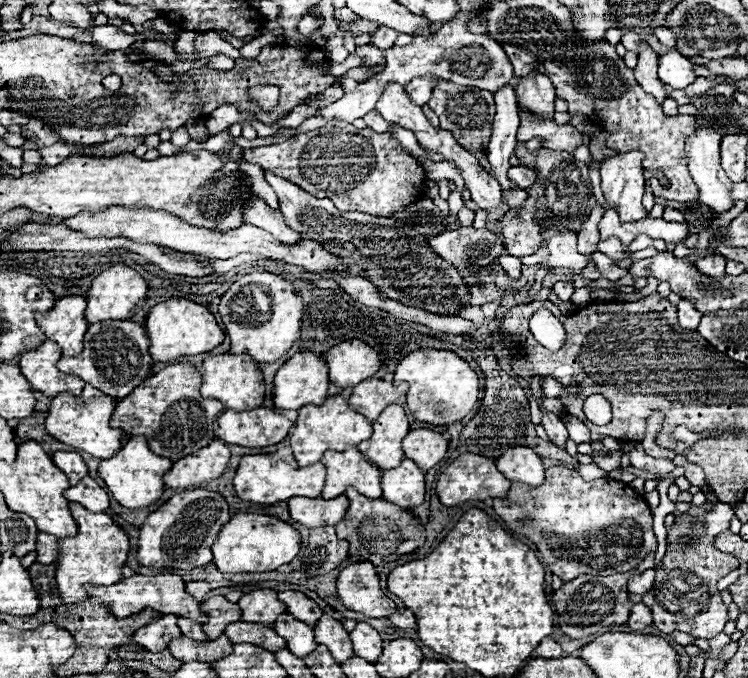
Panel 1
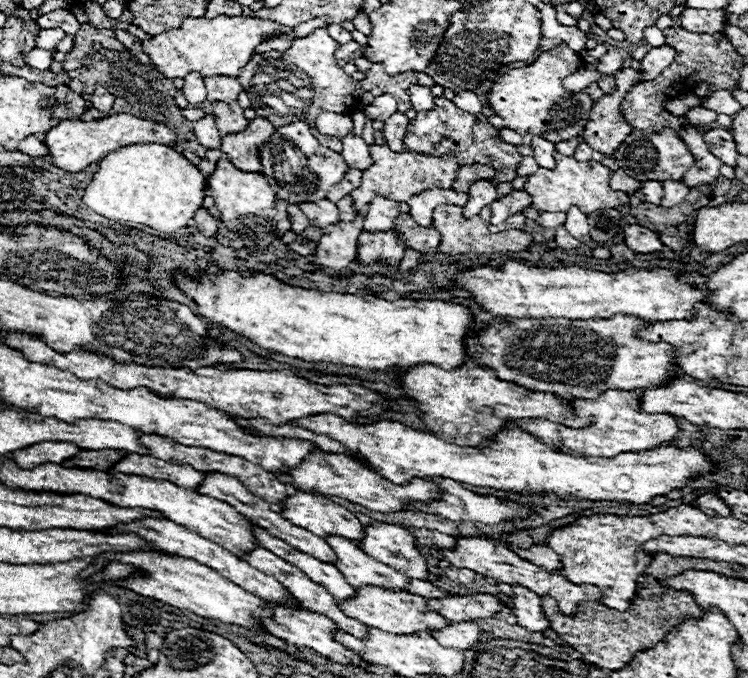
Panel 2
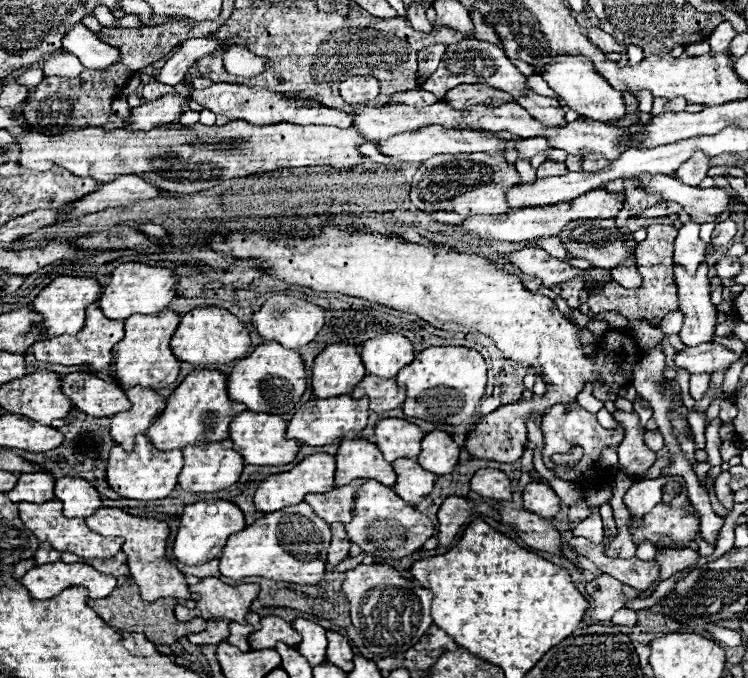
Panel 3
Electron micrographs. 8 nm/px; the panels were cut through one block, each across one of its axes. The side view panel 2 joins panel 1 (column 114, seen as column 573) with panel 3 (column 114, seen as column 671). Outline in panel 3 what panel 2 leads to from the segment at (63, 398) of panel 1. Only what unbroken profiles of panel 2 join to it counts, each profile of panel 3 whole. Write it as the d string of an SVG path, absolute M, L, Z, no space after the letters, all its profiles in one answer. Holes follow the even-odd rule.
M132 386L128 388L128 400L132 402L132 408L110 418L110 436L126 452L132 452L136 434L142 434L152 424L152 420L164 410L166 398L162 398L150 388Z

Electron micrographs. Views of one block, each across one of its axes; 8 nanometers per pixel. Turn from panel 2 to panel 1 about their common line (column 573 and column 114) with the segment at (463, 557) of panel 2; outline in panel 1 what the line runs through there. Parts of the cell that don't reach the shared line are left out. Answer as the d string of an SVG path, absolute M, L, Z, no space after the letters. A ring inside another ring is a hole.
M158 574L158 576L130 576L130 578L122 578L120 582L112 584L112 586L94 586L94 584L86 584L84 586L90 598L98 598L106 604L106 608L116 616L116 618L126 618L128 614L140 612L144 608L152 608L158 610L160 614L176 614L176 616L184 616L196 622L206 622L206 614L200 610L200 602L196 602L190 594L186 594L184 590L184 580L176 574Z

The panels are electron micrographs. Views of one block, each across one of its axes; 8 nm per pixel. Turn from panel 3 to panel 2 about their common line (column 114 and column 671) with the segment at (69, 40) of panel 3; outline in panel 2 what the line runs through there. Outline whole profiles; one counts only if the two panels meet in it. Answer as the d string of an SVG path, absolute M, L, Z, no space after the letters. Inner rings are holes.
M658 46L658 48L650 48L648 54L640 60L640 74L642 80L654 80L658 78L658 74L662 74L664 68L668 68L674 62L674 48L670 46Z

